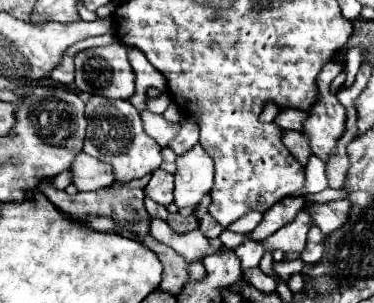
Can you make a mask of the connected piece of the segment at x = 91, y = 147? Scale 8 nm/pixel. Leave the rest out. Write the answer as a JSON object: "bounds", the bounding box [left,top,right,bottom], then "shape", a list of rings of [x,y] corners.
{"bounds":[83,97,161,183],"shape":[[[91,97],[85,105],[85,117],[87,117],[87,137],[83,151],[87,155],[93,155],[115,169],[115,179],[121,183],[141,179],[161,165],[161,147],[155,139],[151,139],[145,129],[143,121],[137,113],[137,109],[123,99],[111,101],[105,97]]]}

